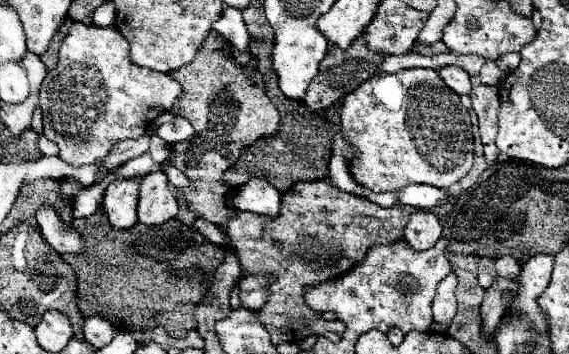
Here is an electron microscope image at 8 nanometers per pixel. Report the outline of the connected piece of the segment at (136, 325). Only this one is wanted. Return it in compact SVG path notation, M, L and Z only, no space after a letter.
M99 208L93 216L73 220L73 228L81 234L85 250L81 254L63 254L61 258L75 270L77 300L83 314L103 316L123 332L151 330L161 326L171 338L185 338L189 330L195 330L195 316L191 310L197 308L203 292L207 292L207 286L213 280L215 268L225 260L225 250L221 246L211 244L191 226L179 224L177 220L169 220L161 226L137 222L129 230L117 230L109 224L103 208Z

